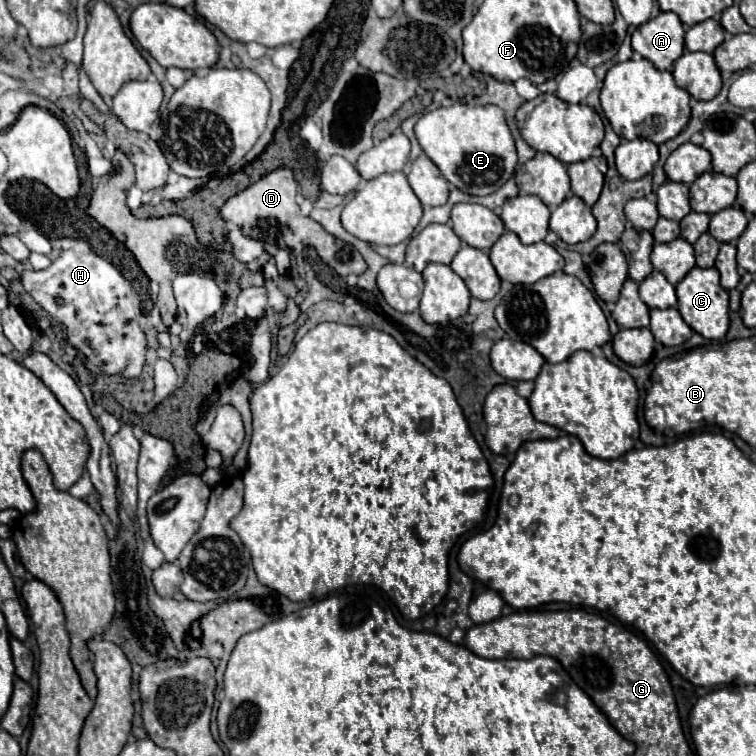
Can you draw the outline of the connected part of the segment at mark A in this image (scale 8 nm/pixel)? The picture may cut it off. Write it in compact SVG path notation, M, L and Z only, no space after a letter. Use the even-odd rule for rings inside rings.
M659 13L631 35L633 49L649 59L659 71L671 69L675 59L683 55L683 37L685 29L675 13Z

